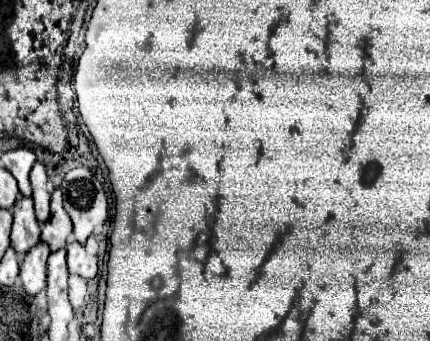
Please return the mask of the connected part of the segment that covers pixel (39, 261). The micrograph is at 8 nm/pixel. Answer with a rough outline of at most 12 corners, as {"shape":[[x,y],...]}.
{"shape":[[40,242],[20,264],[28,296],[46,288],[48,250]]}

